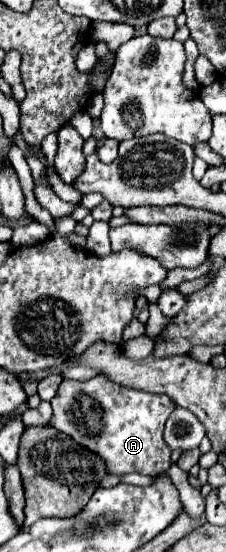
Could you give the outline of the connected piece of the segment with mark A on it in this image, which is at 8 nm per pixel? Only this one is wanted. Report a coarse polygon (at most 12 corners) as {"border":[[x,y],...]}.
{"border":[[67,384],[53,428],[105,458],[109,474],[171,466],[169,398]]}

